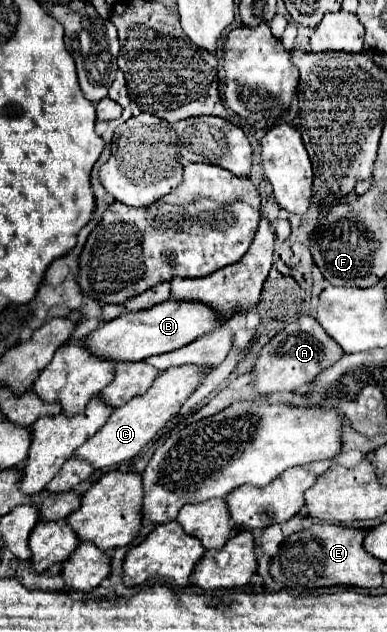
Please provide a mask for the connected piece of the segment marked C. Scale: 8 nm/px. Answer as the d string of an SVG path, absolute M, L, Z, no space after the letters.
M181 365L181 367L173 367L163 371L157 381L153 383L153 387L149 389L149 393L141 395L141 397L133 397L129 403L125 403L123 407L117 407L113 411L113 415L109 417L109 421L89 439L85 441L85 445L81 445L77 449L77 457L93 463L95 469L103 469L103 467L111 467L117 465L121 461L133 459L149 441L153 441L153 437L157 435L157 431L173 417L179 413L181 405L191 397L191 393L201 385L201 375L203 371L207 373L209 367L197 367L197 365Z

